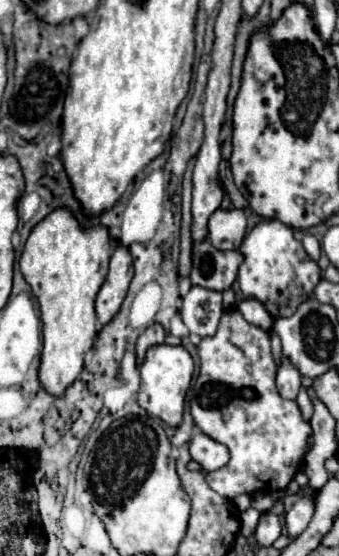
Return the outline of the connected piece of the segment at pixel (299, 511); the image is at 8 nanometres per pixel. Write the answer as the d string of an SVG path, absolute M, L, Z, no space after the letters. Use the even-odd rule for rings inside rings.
M301 496L293 504L293 508L289 512L285 512L287 514L285 522L287 522L287 530L289 530L291 538L297 538L297 534L301 534L309 526L313 510L315 510L315 506L313 506L311 496Z

